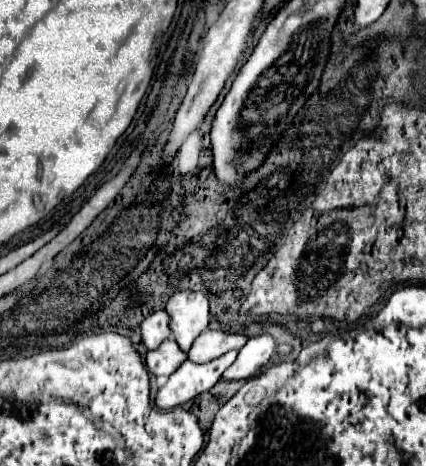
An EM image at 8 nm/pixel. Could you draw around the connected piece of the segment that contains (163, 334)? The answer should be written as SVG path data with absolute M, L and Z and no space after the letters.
M165 310L153 312L141 322L141 342L145 344L147 350L155 350L169 336L171 336L169 316Z

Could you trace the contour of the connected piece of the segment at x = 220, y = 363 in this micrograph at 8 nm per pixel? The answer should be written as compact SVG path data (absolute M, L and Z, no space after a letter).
M233 350L207 364L195 364L195 362L185 360L169 376L167 384L157 390L155 404L161 410L171 410L171 408L177 408L177 406L193 400L195 396L211 390L219 382L221 374L235 362L235 356L237 356L237 352Z

